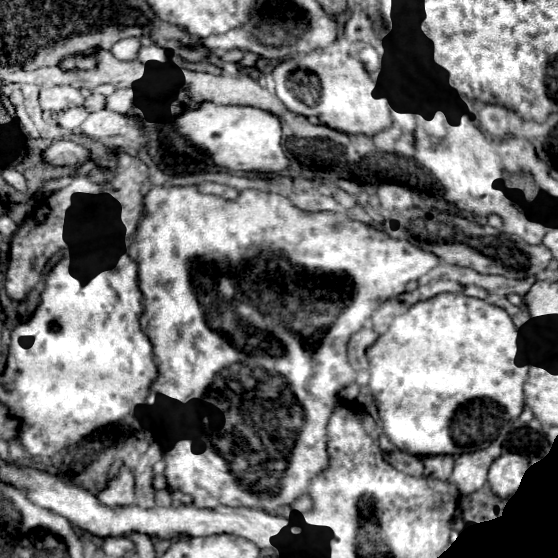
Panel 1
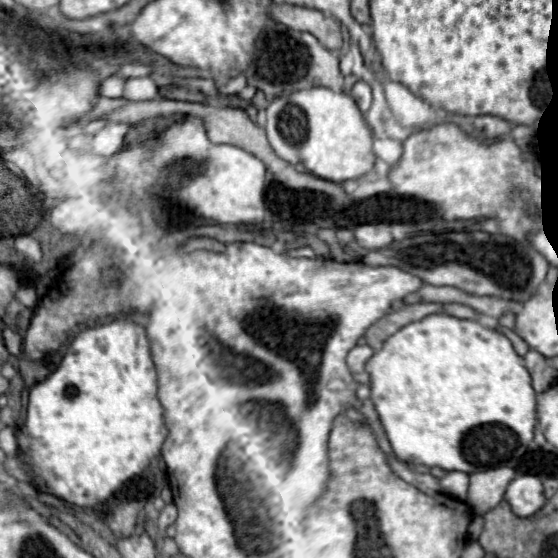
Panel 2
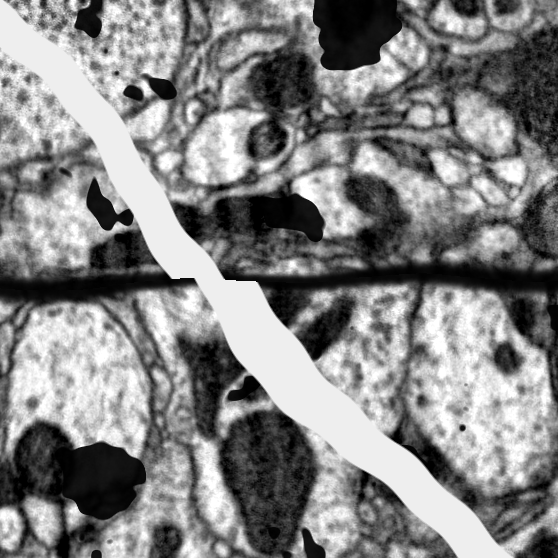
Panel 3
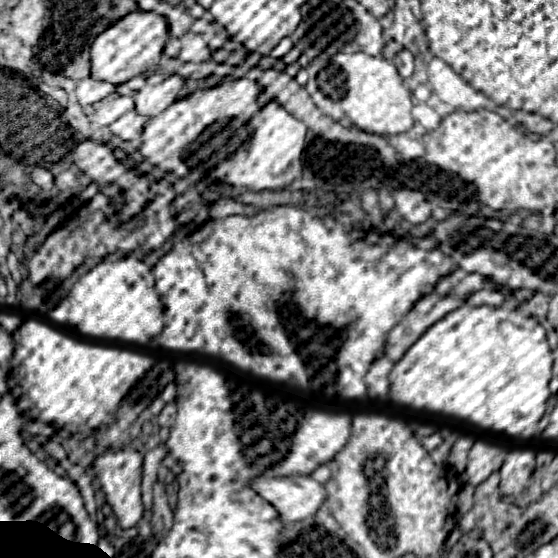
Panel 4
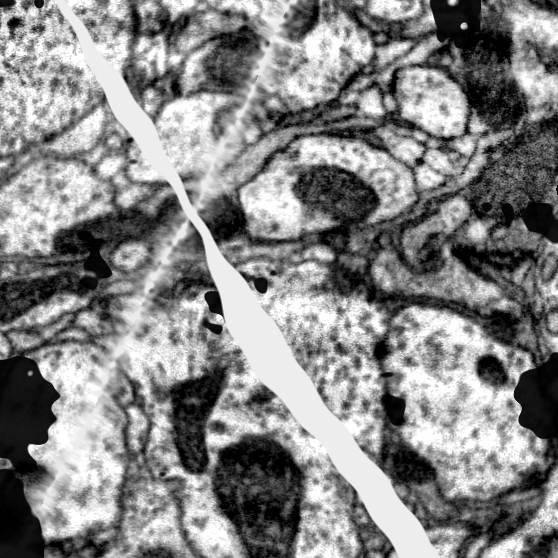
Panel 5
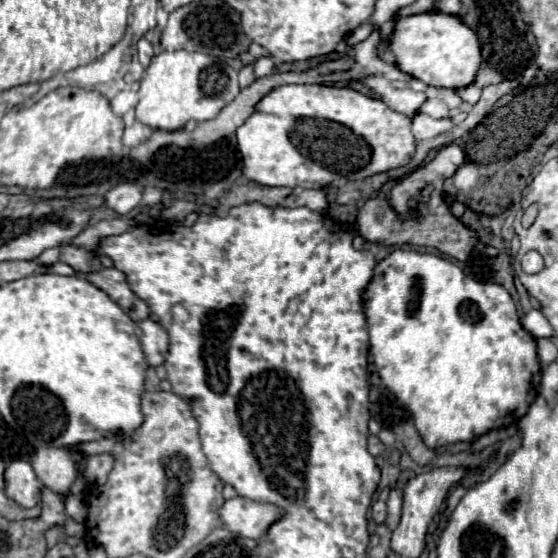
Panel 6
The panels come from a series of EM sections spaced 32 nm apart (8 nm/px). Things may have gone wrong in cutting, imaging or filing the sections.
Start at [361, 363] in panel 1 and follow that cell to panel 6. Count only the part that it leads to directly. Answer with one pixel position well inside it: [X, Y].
[154, 338]

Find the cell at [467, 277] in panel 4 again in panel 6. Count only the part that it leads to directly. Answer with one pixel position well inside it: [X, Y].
[79, 260]

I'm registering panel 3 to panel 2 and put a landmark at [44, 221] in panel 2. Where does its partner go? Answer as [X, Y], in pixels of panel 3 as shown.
[524, 240]

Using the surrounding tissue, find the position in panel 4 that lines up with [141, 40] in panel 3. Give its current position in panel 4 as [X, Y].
[461, 9]

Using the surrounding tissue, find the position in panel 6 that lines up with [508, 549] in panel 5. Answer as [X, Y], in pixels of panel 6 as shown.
[486, 495]

